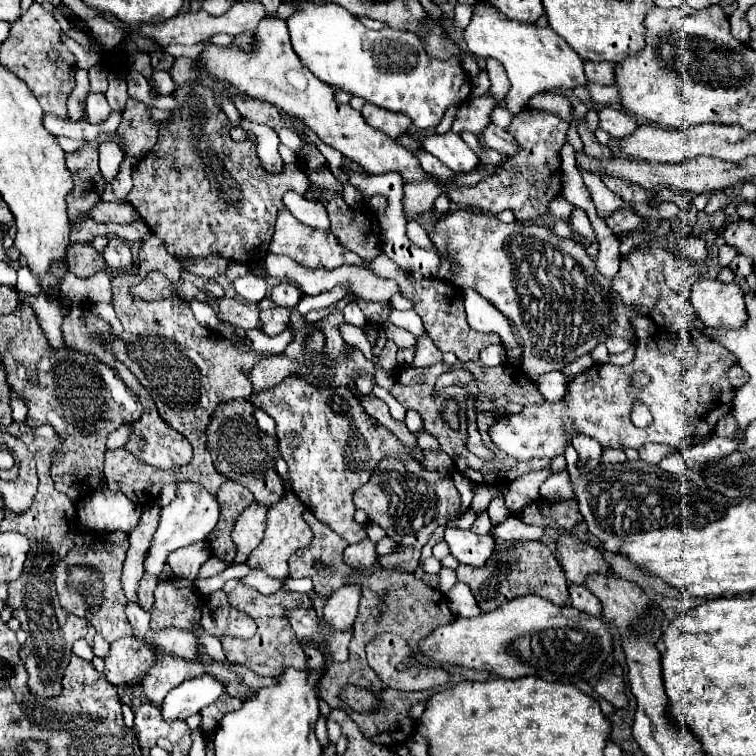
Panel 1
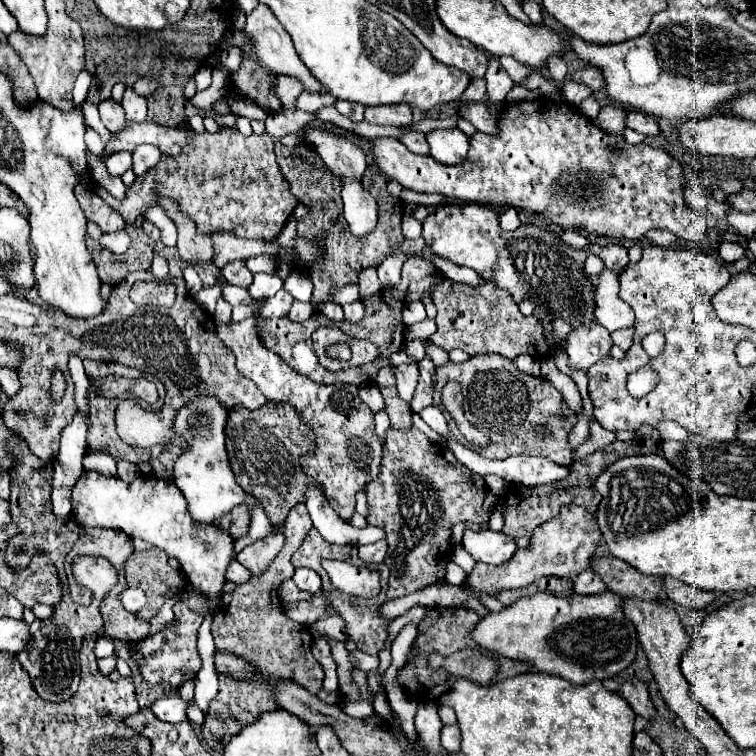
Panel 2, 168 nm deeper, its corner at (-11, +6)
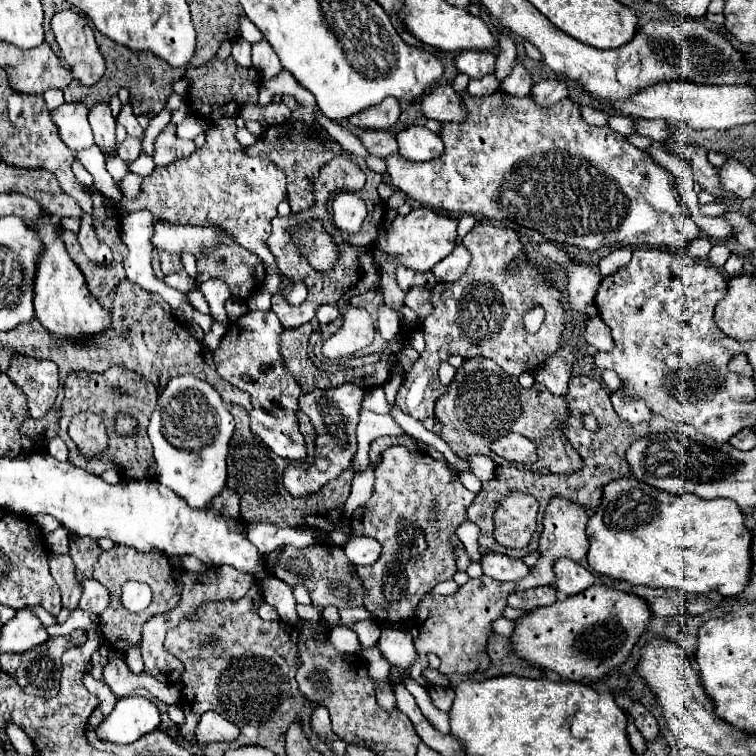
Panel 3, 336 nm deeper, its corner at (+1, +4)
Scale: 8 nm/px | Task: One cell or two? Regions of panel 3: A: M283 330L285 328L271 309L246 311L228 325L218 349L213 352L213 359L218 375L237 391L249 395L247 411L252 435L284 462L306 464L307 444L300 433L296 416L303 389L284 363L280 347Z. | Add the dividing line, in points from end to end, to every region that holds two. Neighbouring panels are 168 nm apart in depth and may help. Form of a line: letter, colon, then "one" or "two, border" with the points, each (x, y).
A: one

